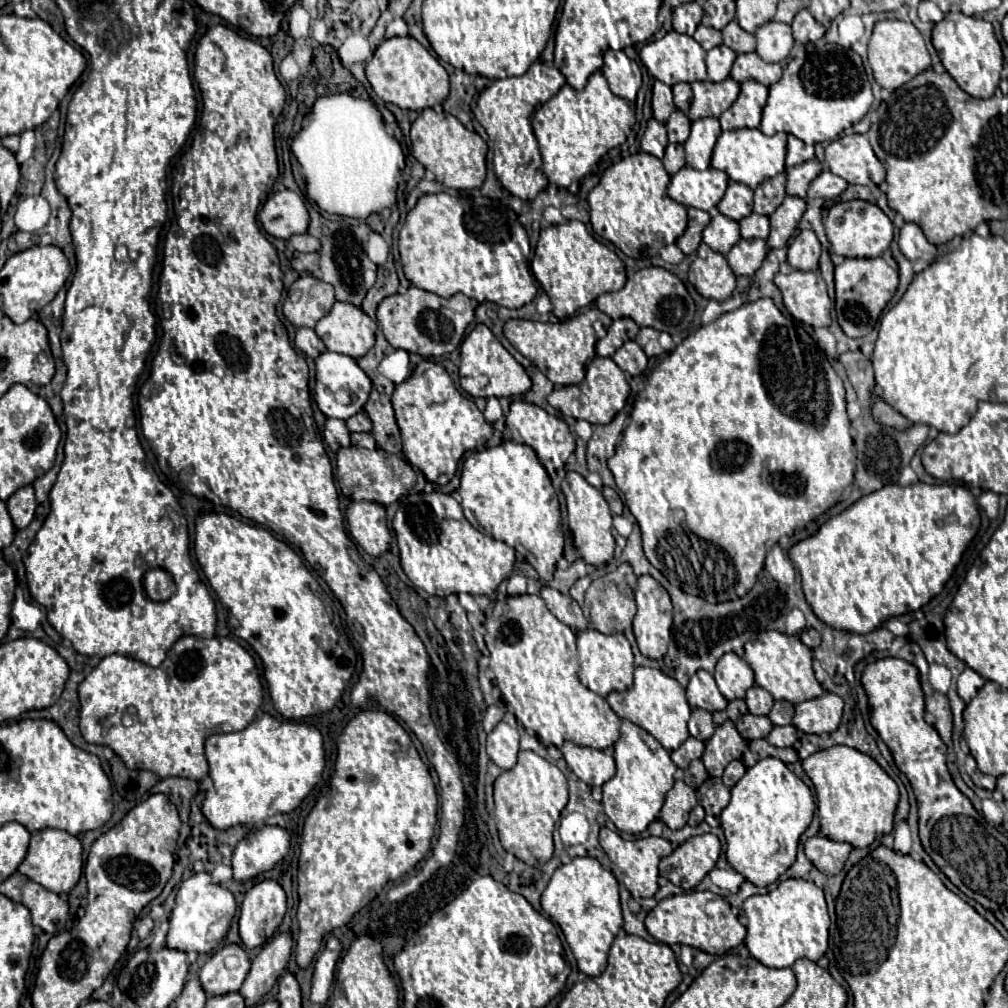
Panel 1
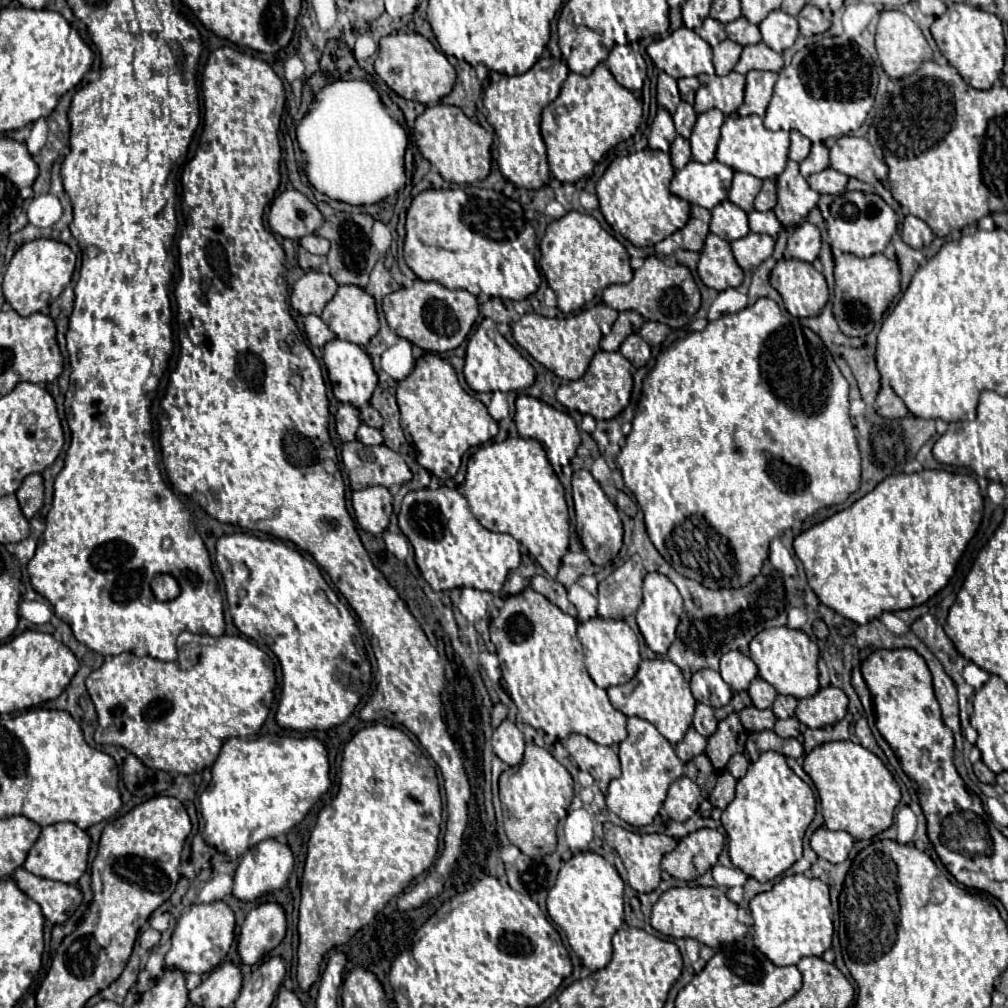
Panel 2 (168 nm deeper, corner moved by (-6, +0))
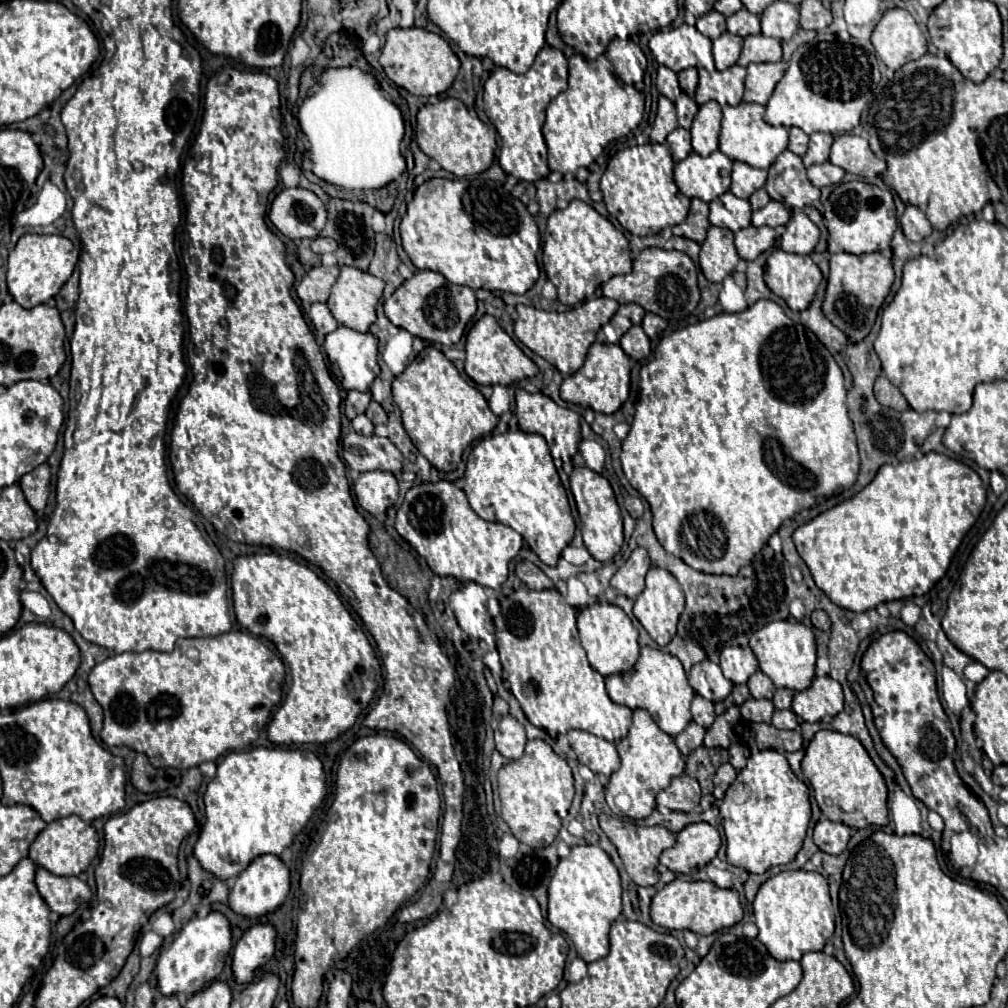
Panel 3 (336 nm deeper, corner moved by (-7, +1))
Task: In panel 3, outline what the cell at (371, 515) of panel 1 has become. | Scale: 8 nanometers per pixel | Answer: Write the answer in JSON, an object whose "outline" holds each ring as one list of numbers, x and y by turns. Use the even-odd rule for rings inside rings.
{"outline":[[375,470,375,472,359,474,359,478,353,484,353,492,355,492,357,504,363,510,367,510,373,516,381,516,397,500,399,486,393,474]]}

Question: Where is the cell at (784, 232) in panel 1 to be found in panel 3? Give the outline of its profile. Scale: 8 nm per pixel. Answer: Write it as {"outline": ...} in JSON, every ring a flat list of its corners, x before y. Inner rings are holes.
{"outline":[[785,150,769,168,765,190,773,200,787,204,789,210,811,206,821,196,821,190,807,180,801,158,791,150]]}

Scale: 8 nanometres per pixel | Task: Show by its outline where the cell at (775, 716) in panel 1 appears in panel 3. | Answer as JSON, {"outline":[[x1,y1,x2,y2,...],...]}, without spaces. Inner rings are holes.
{"outline":[[781,688,781,690,777,690,775,696,773,696,773,704,775,704,775,708,777,708,777,710,787,710,787,708,791,708,793,694,795,694,795,692,789,690,789,688]]}

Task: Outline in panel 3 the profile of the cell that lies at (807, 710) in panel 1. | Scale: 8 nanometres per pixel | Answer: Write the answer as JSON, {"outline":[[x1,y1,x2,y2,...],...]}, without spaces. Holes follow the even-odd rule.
{"outline":[[831,676,815,678,807,690,795,692,793,698,793,712,803,722,821,722,825,716,837,716,841,710,843,690]]}

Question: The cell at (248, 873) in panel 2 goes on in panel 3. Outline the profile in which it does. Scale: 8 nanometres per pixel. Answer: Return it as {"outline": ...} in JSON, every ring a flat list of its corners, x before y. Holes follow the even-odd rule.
{"outline":[[263,854,257,856,233,882,231,894,229,894,229,908,235,910,241,916,263,916,267,912,277,910,289,894,289,868,285,862,275,854]]}

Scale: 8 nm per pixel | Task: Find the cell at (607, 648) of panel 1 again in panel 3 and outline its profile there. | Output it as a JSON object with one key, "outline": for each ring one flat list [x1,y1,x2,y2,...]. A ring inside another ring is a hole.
{"outline":[[599,602,587,606,577,614,577,628,591,668,597,670,601,676,623,674,635,666,639,658,639,644,637,644,639,632,619,606]]}

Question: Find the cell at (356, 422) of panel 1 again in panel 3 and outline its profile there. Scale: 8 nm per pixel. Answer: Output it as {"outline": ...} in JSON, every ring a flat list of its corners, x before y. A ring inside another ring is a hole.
{"outline":[[371,400,371,404,367,406,365,416,367,416,373,424,387,424,387,414,385,414,385,410,383,410,377,402,373,402,373,400]]}

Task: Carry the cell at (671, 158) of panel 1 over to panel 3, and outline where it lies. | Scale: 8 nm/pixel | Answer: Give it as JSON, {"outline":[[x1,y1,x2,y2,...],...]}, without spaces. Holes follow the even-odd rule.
{"outline":[[685,128,673,130,673,132,667,136,667,146,669,146,675,162,685,160,685,158,691,154,691,150,693,150,693,148,691,148,691,134,689,134,689,130,685,130]]}

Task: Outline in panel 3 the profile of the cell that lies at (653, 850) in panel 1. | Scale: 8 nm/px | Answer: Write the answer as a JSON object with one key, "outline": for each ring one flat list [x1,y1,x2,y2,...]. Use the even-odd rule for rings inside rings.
{"outline":[[599,816,599,826,601,830,607,834,607,838,615,844,615,848,619,850,619,856,625,864,625,870,629,874,629,878,637,884,637,886,655,886,659,880,659,856,665,848,671,848,675,844,675,834,669,832,663,826,635,826,629,822,623,822,619,816]]}

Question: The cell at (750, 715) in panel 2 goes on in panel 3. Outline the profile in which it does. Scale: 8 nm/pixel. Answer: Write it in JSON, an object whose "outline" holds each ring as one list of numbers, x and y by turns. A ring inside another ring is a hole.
{"outline":[[749,698,739,708,741,708,743,720,749,720,749,722,765,722,765,724,771,722,771,716,775,712,771,700,753,700,753,698]]}

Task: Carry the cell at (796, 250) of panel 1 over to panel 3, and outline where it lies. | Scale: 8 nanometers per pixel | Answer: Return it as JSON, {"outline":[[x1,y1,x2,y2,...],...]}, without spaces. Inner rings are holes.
{"outline":[[795,212,781,236,781,248,793,254,811,254,819,242,819,228,805,212]]}

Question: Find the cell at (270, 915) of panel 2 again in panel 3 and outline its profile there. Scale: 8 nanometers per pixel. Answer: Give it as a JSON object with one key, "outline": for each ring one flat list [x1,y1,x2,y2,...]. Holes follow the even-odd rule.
{"outline":[[253,924,233,948,233,974,237,982,251,982,255,972,263,968,275,952,277,930,273,924]]}

